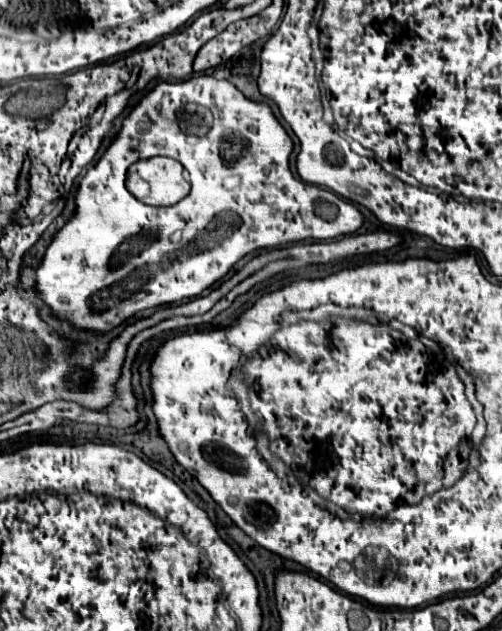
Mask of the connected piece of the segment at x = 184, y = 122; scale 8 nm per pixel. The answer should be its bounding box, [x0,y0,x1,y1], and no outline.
[36,75,362,331]

